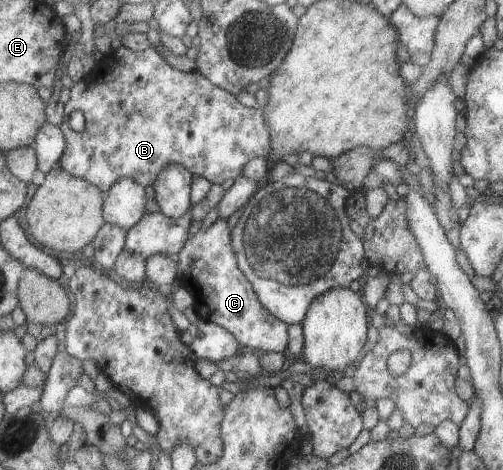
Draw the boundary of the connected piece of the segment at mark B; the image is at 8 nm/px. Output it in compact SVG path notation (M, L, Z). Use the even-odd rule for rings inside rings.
M122 46L106 55L82 83L71 89L67 112L69 115L62 129L68 137L68 151L60 164L75 177L98 185L106 196L122 179L134 179L145 187L155 188L170 165L186 165L196 177L206 177L214 184L237 180L251 160L268 157L272 148L272 130L260 107L242 105L235 95L216 85L198 69L190 73L179 71L155 48L136 52L129 46ZM76 111L86 113L88 127L84 133L74 131L70 125Z

